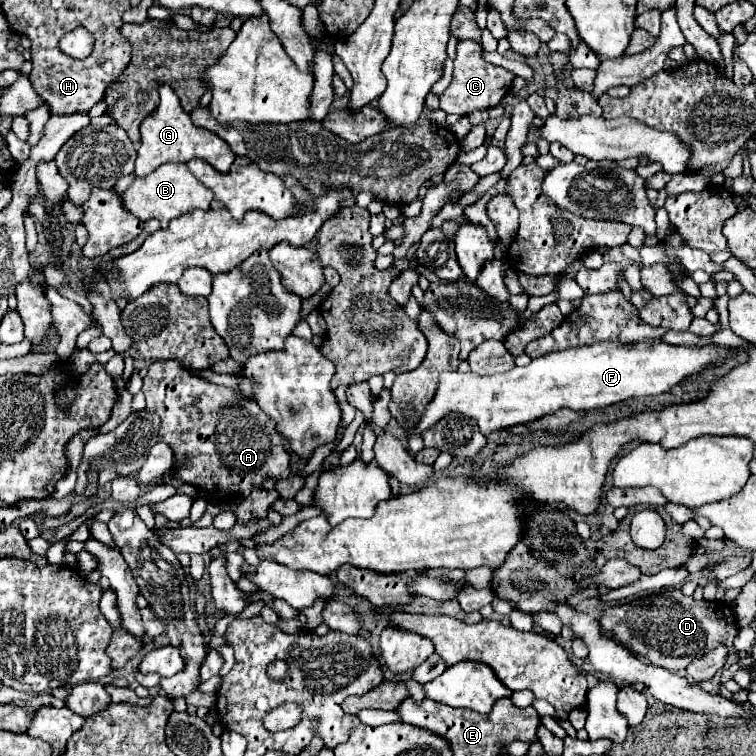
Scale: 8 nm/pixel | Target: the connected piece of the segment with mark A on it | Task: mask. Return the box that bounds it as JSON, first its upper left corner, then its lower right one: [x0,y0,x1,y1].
[143,360,291,502]

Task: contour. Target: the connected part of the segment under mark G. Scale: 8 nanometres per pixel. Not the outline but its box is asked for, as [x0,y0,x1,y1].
[135,84,235,176]

